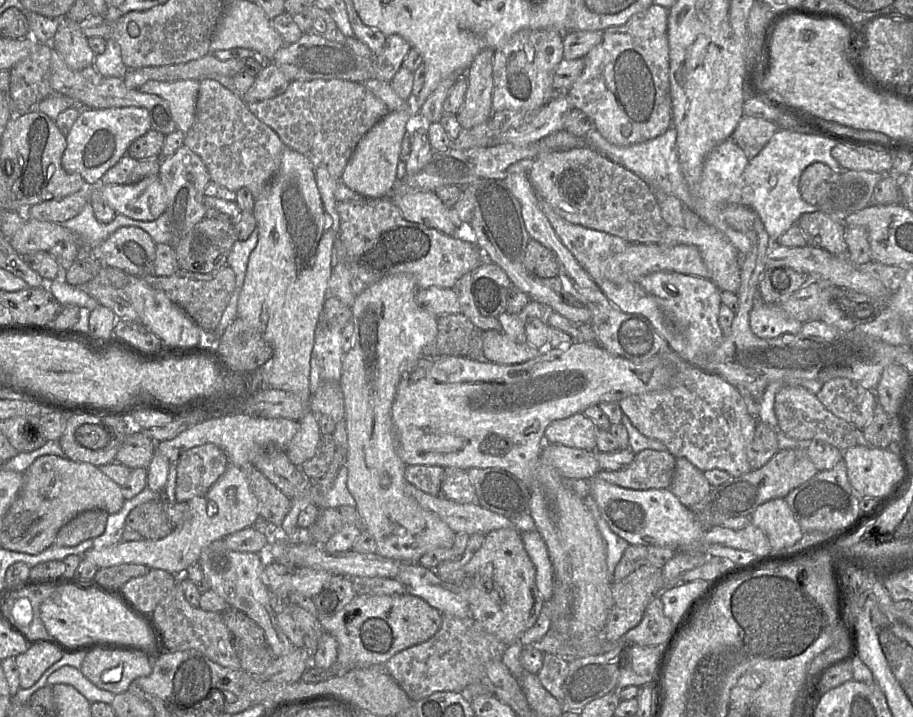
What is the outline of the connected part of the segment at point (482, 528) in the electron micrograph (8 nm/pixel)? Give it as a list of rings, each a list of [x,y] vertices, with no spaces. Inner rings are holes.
[[[407,483],[407,493],[423,508],[437,514],[455,533],[482,534],[515,528],[508,518],[485,509],[479,504],[461,504],[444,495],[433,496]]]

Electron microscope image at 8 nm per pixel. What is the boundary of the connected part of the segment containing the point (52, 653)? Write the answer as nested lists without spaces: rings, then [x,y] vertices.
[[[38,643],[28,646],[26,652],[17,655],[14,660],[19,671],[20,688],[32,687],[63,653],[49,643]]]

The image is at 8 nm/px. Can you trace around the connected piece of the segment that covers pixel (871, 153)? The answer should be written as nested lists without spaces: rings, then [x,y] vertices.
[[[837,142],[831,155],[843,169],[847,170],[888,174],[892,167],[890,152],[879,148],[857,147]]]

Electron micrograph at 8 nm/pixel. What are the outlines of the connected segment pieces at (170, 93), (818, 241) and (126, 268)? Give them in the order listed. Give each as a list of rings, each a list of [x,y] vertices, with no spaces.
[[[192,79],[174,82],[150,80],[139,90],[158,95],[168,103],[177,130],[186,133],[191,128],[195,119],[199,81]]]
[[[821,211],[803,214],[798,222],[807,245],[824,249],[837,256],[846,256],[845,225],[839,218]]]
[[[121,227],[91,249],[103,265],[141,278],[155,275],[156,244],[141,228]]]

